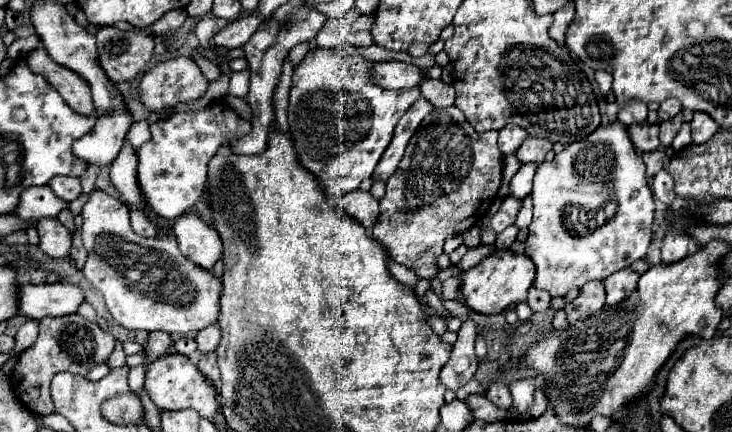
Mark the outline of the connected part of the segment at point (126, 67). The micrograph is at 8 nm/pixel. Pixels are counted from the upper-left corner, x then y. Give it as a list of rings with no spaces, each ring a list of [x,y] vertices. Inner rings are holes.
[[[113,26],[97,32],[99,64],[113,84],[141,74],[153,54],[153,38],[143,32],[123,32]]]

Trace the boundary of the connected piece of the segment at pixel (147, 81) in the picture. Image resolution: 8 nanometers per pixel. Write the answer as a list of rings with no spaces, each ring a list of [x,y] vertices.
[[[175,58],[175,60],[167,60],[159,66],[155,66],[151,72],[147,72],[143,78],[141,78],[141,102],[151,110],[151,112],[157,112],[157,114],[167,114],[171,116],[171,108],[175,104],[181,104],[181,102],[191,102],[191,100],[197,100],[205,94],[209,86],[209,80],[203,76],[203,72],[199,70],[199,66],[191,60],[191,58]]]

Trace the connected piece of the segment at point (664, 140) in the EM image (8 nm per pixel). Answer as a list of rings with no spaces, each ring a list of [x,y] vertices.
[[[677,114],[673,120],[661,122],[661,136],[659,136],[661,146],[665,146],[665,148],[667,148],[667,146],[673,142],[673,138],[675,138],[675,134],[679,132],[679,128],[683,126],[683,122],[685,122],[683,114]]]

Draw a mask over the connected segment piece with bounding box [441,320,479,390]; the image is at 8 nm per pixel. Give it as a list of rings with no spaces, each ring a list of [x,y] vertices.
[[[465,320],[457,334],[459,338],[453,344],[453,354],[441,370],[441,382],[449,390],[459,390],[461,386],[465,386],[477,372],[477,364],[479,364],[473,348],[473,342],[477,336],[475,324],[471,320]]]

